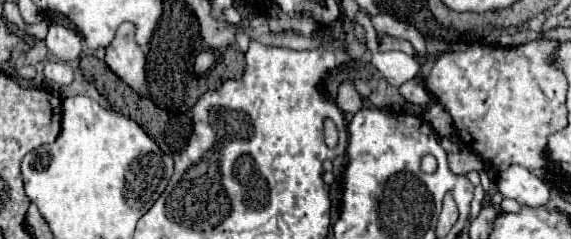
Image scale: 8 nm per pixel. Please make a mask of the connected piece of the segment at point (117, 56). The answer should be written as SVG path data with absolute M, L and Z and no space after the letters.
M123 23L115 33L113 43L107 47L105 63L133 91L139 91L145 85L145 53L135 43L133 35L135 25Z

